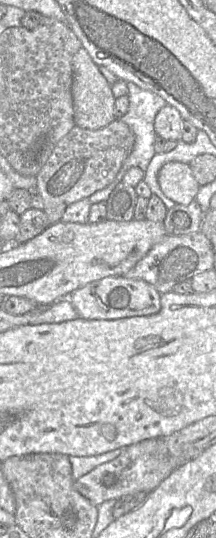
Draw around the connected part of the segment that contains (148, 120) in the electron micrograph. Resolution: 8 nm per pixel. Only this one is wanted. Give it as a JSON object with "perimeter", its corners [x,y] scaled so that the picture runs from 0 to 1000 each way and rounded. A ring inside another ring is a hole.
{"perimeter":[[[458,123],[458,130],[509,154],[514,167],[532,182],[588,177],[597,184],[597,201],[588,210],[556,221],[606,238],[625,251],[620,273],[528,331],[537,348],[556,338],[565,338],[574,325],[606,310],[630,309],[653,312],[667,320],[676,318],[704,292],[722,286],[713,279],[713,262],[722,257],[722,247],[713,242],[718,216],[727,214],[731,206],[778,191],[741,178],[685,167],[657,165],[611,152],[579,152],[546,147],[537,139],[528,139],[500,126],[481,123]]]}

